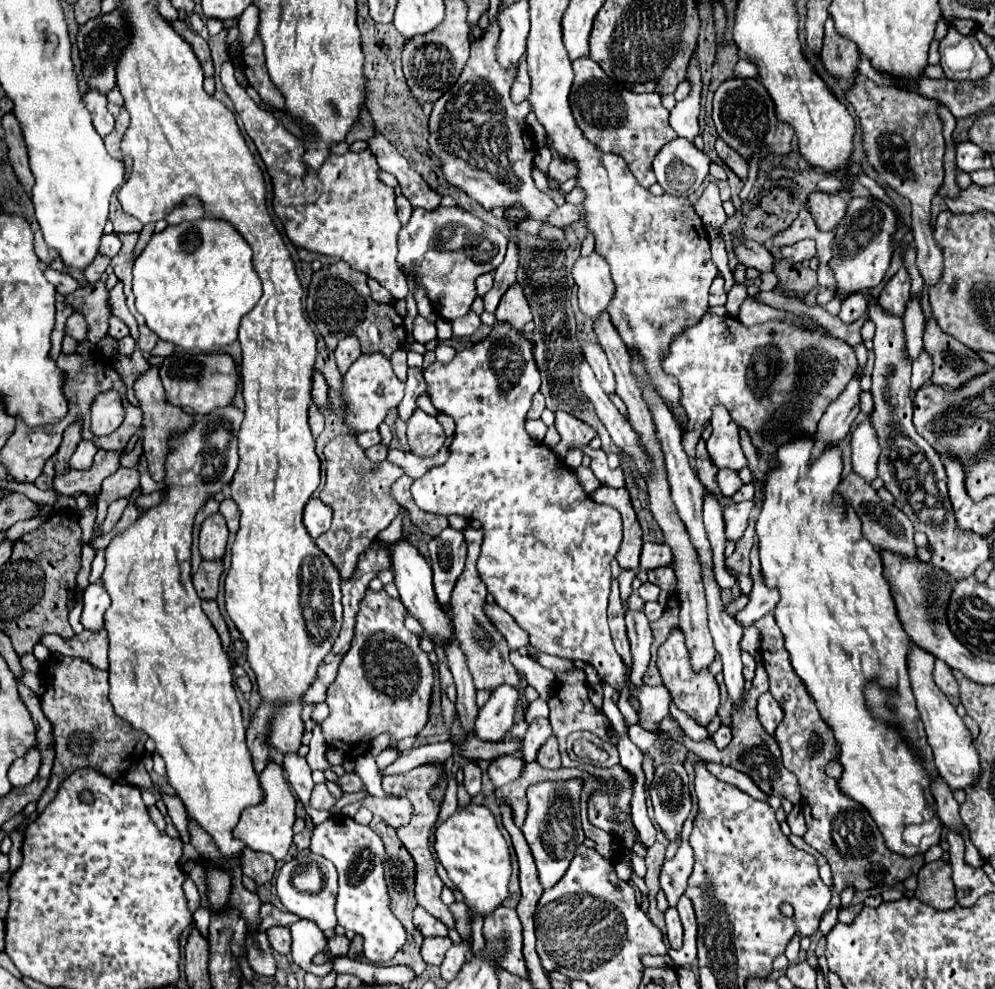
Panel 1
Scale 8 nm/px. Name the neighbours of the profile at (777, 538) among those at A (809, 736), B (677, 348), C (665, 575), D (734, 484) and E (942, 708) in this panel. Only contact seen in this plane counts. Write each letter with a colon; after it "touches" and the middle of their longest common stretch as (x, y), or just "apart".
A: touches (809, 695)
B: touches (783, 445)
C: apart
D: apart
E: touches (918, 713)

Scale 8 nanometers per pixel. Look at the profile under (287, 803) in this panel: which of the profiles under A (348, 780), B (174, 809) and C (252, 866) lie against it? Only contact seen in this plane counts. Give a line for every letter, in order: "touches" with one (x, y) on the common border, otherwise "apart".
A: apart
B: apart
C: touches (262, 851)

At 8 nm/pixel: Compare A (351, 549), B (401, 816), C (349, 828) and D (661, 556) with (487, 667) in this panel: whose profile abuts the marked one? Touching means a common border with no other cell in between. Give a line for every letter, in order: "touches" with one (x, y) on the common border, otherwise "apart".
A: apart
B: apart
C: apart
D: apart

